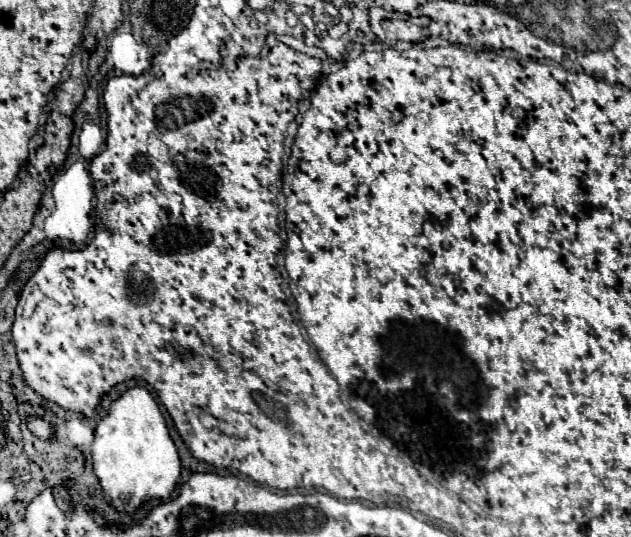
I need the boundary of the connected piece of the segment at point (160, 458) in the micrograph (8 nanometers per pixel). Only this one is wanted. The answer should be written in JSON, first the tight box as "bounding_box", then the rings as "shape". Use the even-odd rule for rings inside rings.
{"bounding_box":[92,386,180,514],"shape":[[[142,386],[130,388],[116,402],[112,402],[108,416],[104,420],[100,420],[100,424],[96,426],[94,444],[92,444],[92,468],[100,480],[102,494],[110,498],[110,504],[118,512],[134,514],[148,500],[168,500],[170,498],[170,494],[174,492],[176,482],[180,478],[180,458],[178,458],[176,446],[168,434],[164,416],[160,412],[158,404],[154,402],[152,394],[146,388],[142,388]]]}

